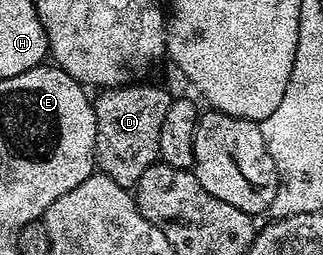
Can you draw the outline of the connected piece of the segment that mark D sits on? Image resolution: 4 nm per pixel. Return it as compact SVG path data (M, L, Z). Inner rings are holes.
M128 83L118 87L107 87L98 98L94 98L95 118L97 119L97 147L95 160L98 168L109 179L116 181L122 189L130 190L145 175L149 166L156 164L161 139L161 123L165 123L165 111L169 111L173 100L159 85L135 85Z

